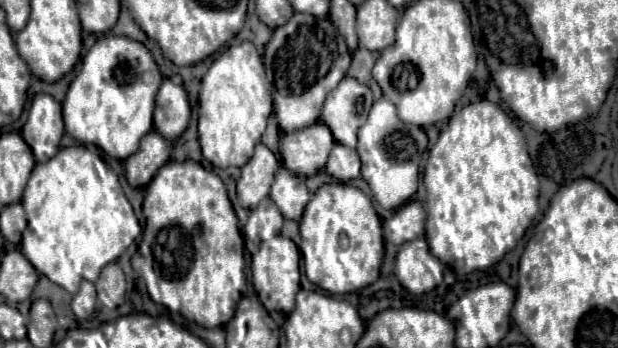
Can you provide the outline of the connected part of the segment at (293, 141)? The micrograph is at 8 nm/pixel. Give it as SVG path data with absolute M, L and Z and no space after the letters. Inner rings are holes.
M313 123L301 131L285 133L279 141L283 165L295 175L315 175L327 163L329 151L335 145L331 131L325 123Z

